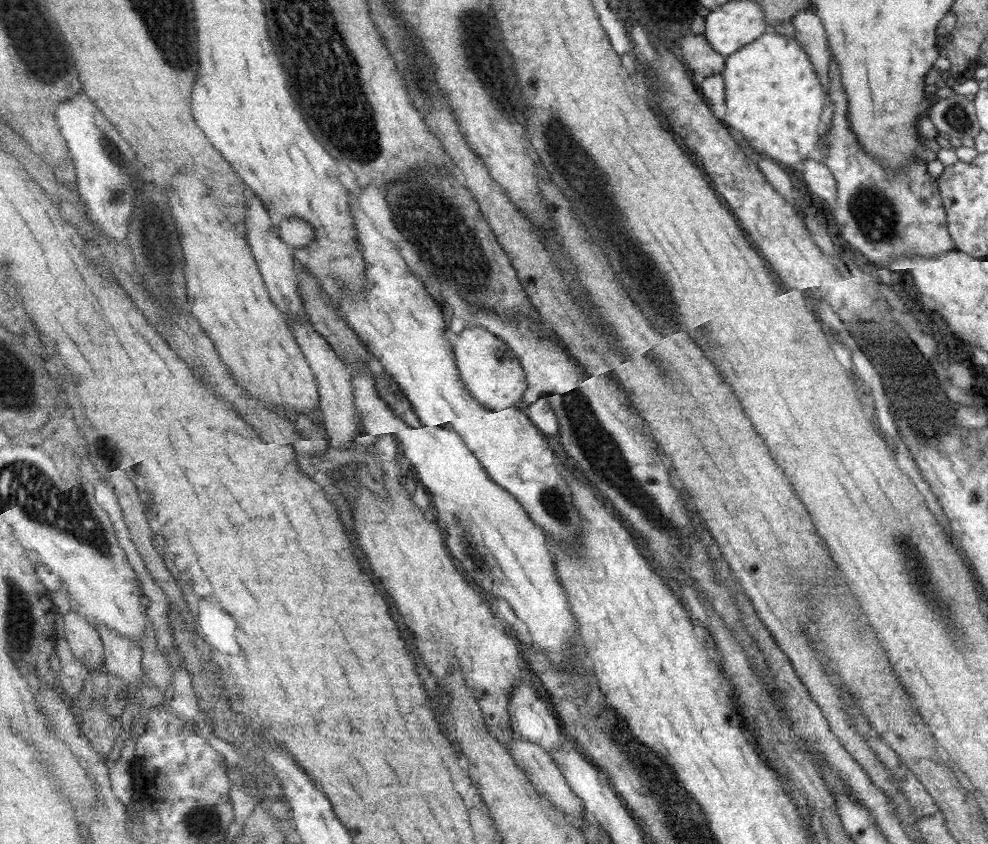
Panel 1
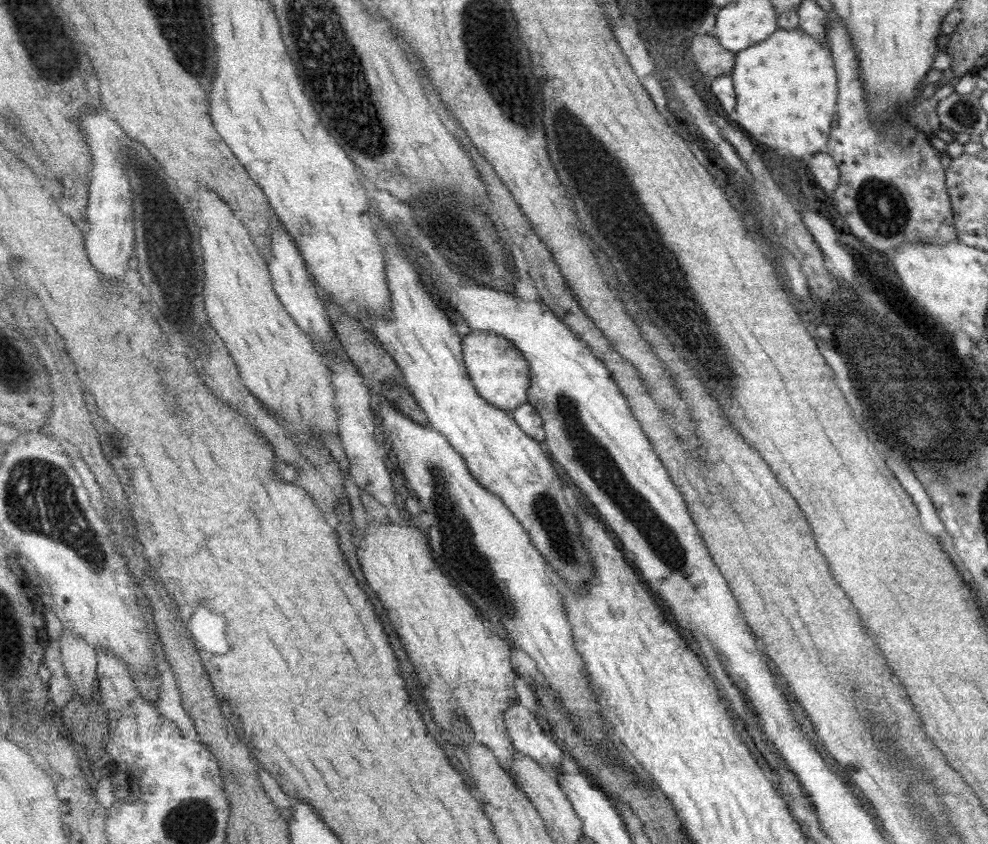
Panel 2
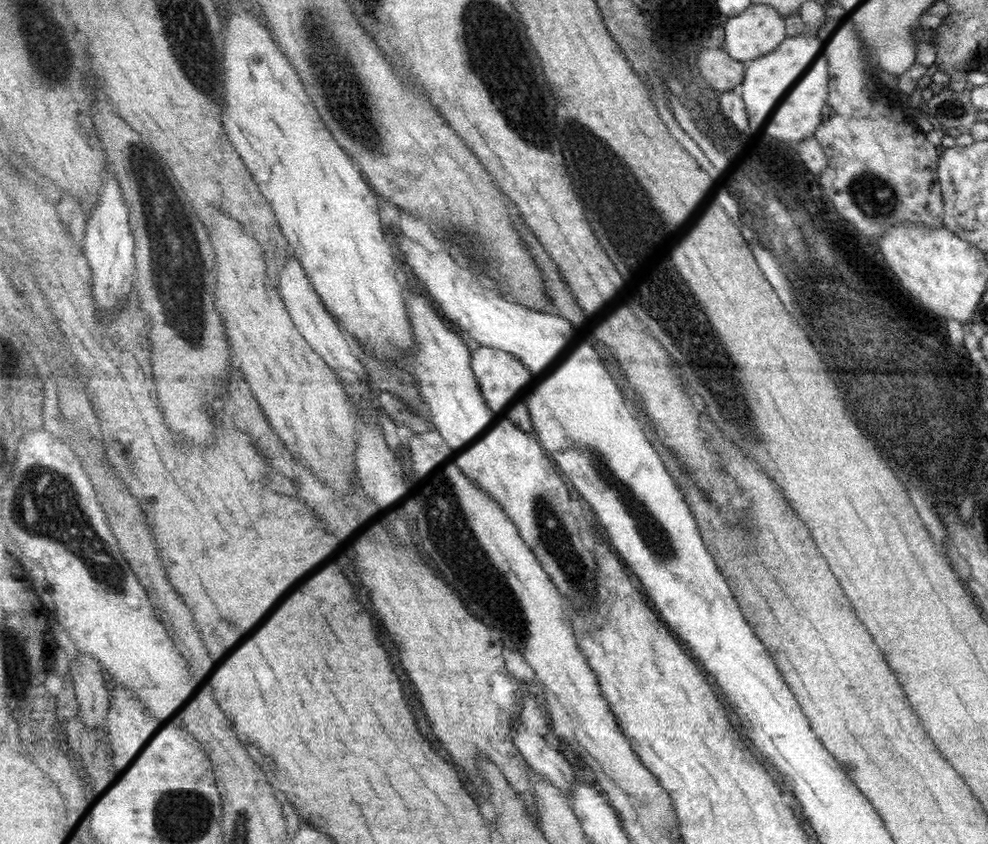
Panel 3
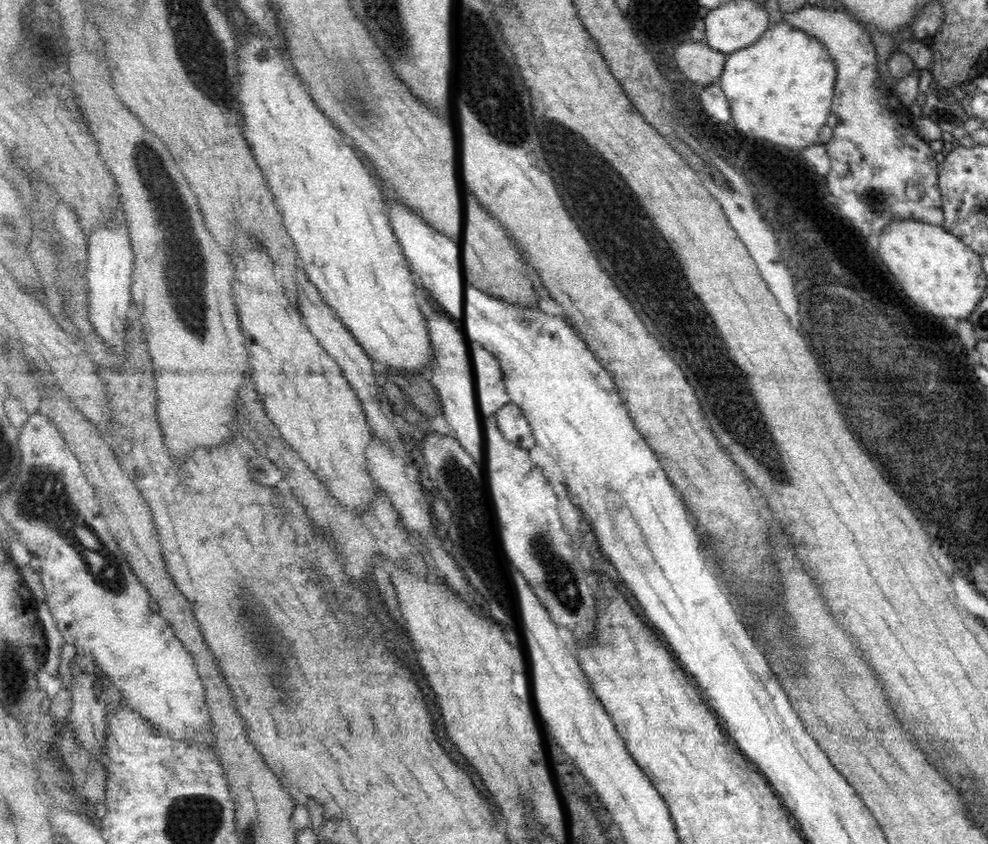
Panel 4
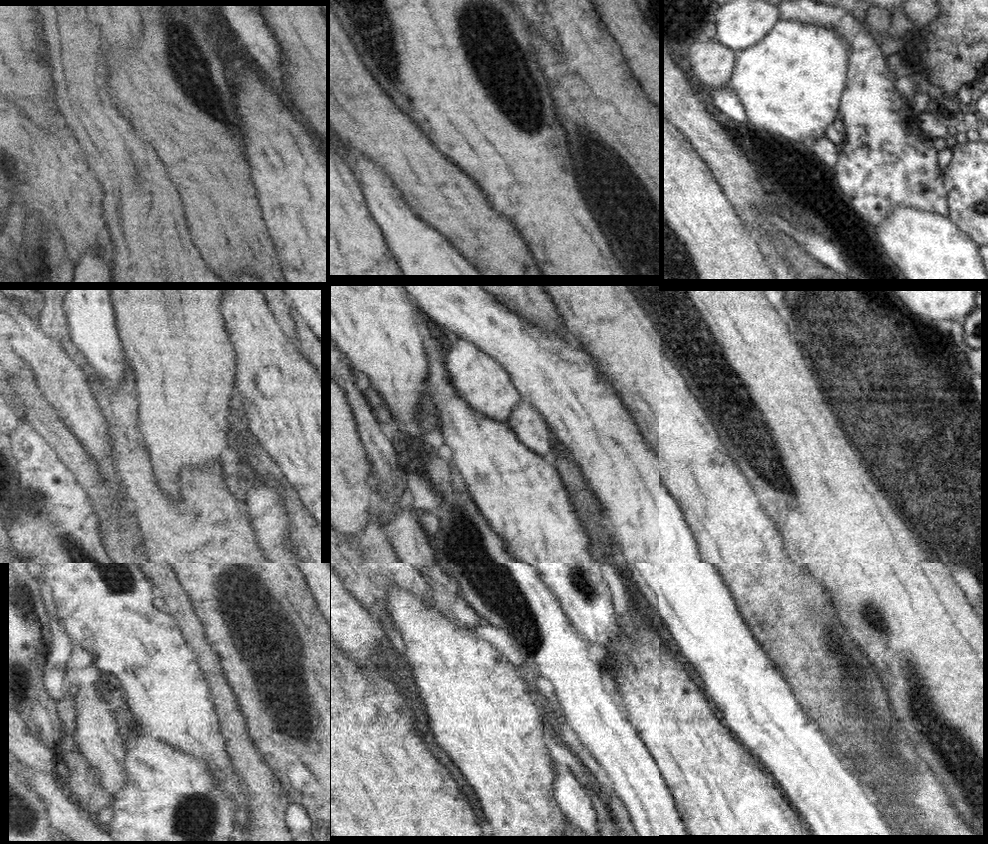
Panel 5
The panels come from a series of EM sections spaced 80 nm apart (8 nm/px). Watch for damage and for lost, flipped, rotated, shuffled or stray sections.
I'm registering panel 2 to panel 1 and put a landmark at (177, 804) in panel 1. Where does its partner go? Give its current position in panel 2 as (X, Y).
(166, 807)

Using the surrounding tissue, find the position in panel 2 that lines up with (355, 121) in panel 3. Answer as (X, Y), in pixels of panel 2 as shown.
(351, 117)

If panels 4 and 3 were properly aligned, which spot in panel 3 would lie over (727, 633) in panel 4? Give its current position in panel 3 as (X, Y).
(733, 630)

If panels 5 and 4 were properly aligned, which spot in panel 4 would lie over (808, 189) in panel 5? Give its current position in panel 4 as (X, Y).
(798, 193)

